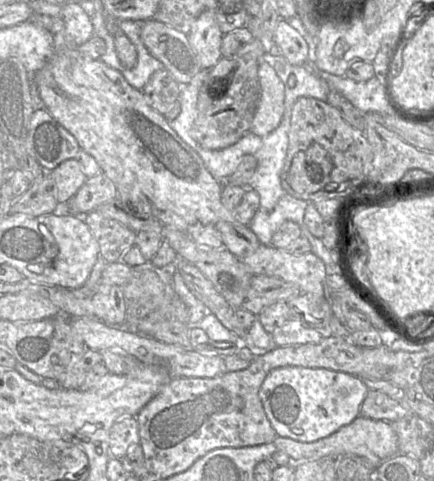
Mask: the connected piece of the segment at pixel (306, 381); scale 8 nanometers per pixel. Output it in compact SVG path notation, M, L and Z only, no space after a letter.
M285 366L273 369L259 390L264 411L279 437L300 442L325 438L360 415L360 406L368 392L357 376L326 368Z

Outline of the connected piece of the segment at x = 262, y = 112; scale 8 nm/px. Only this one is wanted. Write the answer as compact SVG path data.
M264 60L258 66L260 98L250 131L266 136L275 130L284 114L285 86L275 69Z

